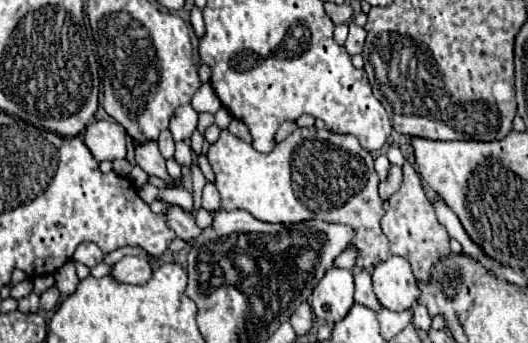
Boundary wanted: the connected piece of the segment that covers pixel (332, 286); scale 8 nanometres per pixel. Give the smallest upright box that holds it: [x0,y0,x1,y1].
[312,269,354,325]

